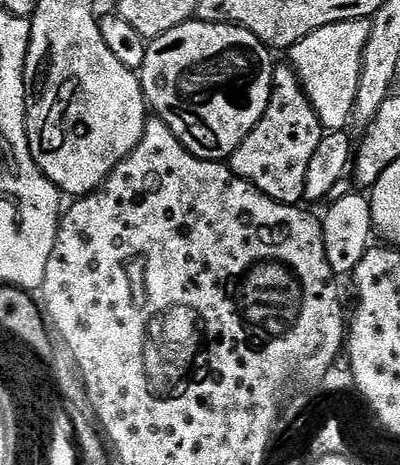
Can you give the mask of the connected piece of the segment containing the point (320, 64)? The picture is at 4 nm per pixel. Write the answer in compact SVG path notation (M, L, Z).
M369 20L335 22L307 34L307 38L288 49L288 63L297 71L307 98L321 120L322 129L339 132L350 127L359 90L363 50L367 46L371 28L372 23Z

